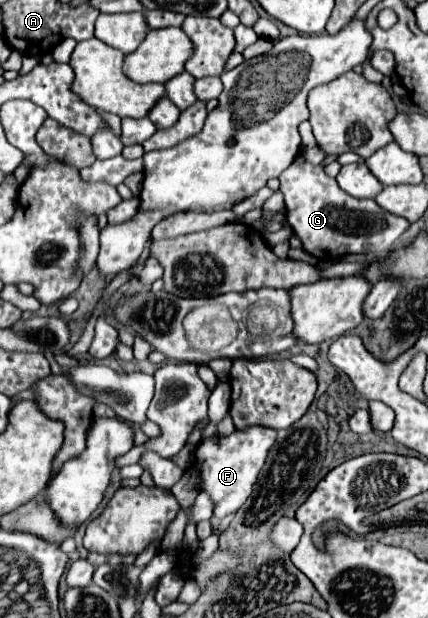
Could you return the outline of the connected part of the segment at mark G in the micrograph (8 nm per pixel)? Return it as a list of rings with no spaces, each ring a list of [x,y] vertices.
[[[295,163],[281,175],[281,191],[285,195],[287,223],[293,233],[303,241],[303,249],[319,261],[331,261],[349,253],[359,255],[385,255],[393,241],[409,227],[409,221],[381,209],[373,199],[355,199],[347,195],[335,179],[331,179],[321,165]]]

